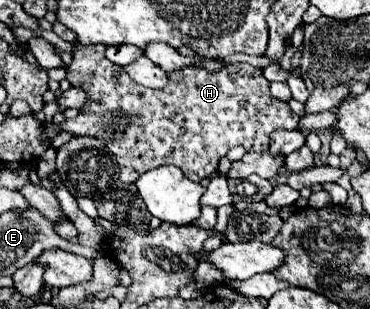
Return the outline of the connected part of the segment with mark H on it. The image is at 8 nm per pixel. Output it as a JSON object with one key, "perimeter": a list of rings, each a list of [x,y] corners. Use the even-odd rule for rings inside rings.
{"perimeter":[[[76,45],[74,61],[66,67],[66,73],[68,73],[68,81],[72,83],[72,87],[78,87],[78,89],[82,89],[82,91],[86,93],[86,103],[84,103],[84,107],[80,109],[78,117],[74,117],[74,119],[64,119],[62,123],[50,123],[50,125],[46,125],[46,127],[44,127],[44,135],[46,135],[50,141],[52,141],[60,131],[68,131],[68,133],[72,133],[72,135],[96,137],[98,141],[104,143],[106,149],[110,149],[110,151],[114,153],[114,157],[116,157],[116,161],[118,161],[118,167],[120,167],[120,181],[124,181],[124,183],[134,183],[142,173],[150,171],[152,167],[160,167],[160,165],[176,165],[190,181],[202,181],[204,177],[212,175],[212,173],[218,169],[220,159],[222,159],[232,147],[242,145],[246,151],[264,153],[264,151],[268,151],[270,133],[272,133],[272,131],[276,131],[276,129],[296,129],[296,127],[298,127],[298,121],[300,121],[300,117],[298,117],[296,113],[292,113],[292,109],[290,109],[288,103],[282,103],[282,101],[278,101],[278,99],[274,99],[274,97],[270,95],[270,89],[268,89],[270,83],[264,79],[262,69],[258,69],[258,67],[254,67],[254,65],[250,65],[250,63],[242,63],[242,65],[240,65],[240,63],[236,63],[236,65],[224,65],[224,67],[222,67],[220,71],[216,71],[216,73],[210,73],[210,71],[206,71],[204,67],[198,67],[198,65],[190,65],[190,67],[182,67],[180,71],[168,73],[168,85],[166,85],[166,87],[162,87],[162,89],[146,89],[146,87],[134,83],[134,81],[128,77],[128,73],[124,73],[118,65],[110,63],[110,61],[104,57],[104,47],[102,47],[102,45],[98,45],[98,47],[82,47],[82,45]]]}

